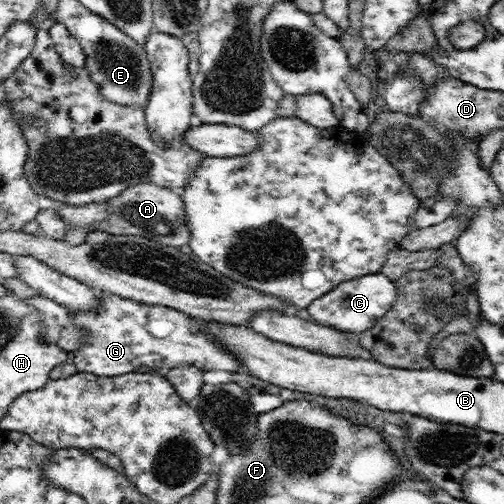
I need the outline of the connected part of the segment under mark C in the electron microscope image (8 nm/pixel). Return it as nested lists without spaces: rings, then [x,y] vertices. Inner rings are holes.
[[[380,270],[375,274],[363,275],[361,278],[342,282],[334,290],[312,302],[307,310],[311,318],[320,324],[332,327],[336,331],[361,335],[372,329],[378,318],[382,318],[388,310],[392,309],[396,298],[396,284]]]

